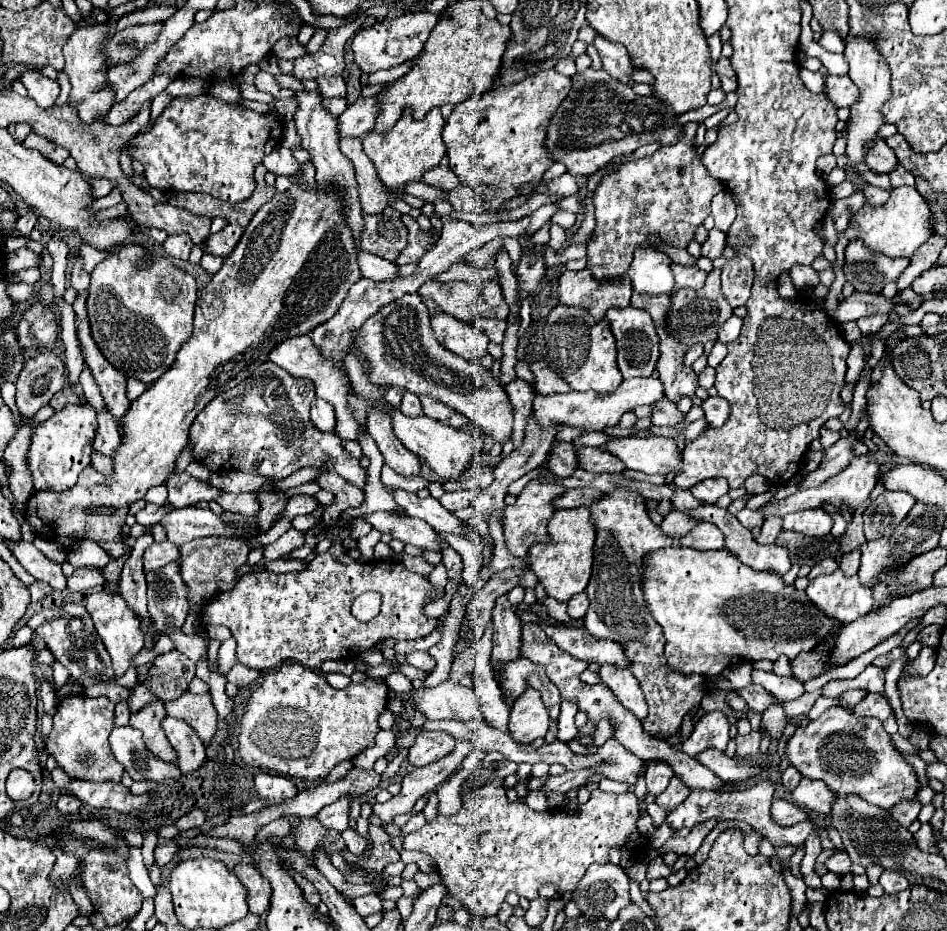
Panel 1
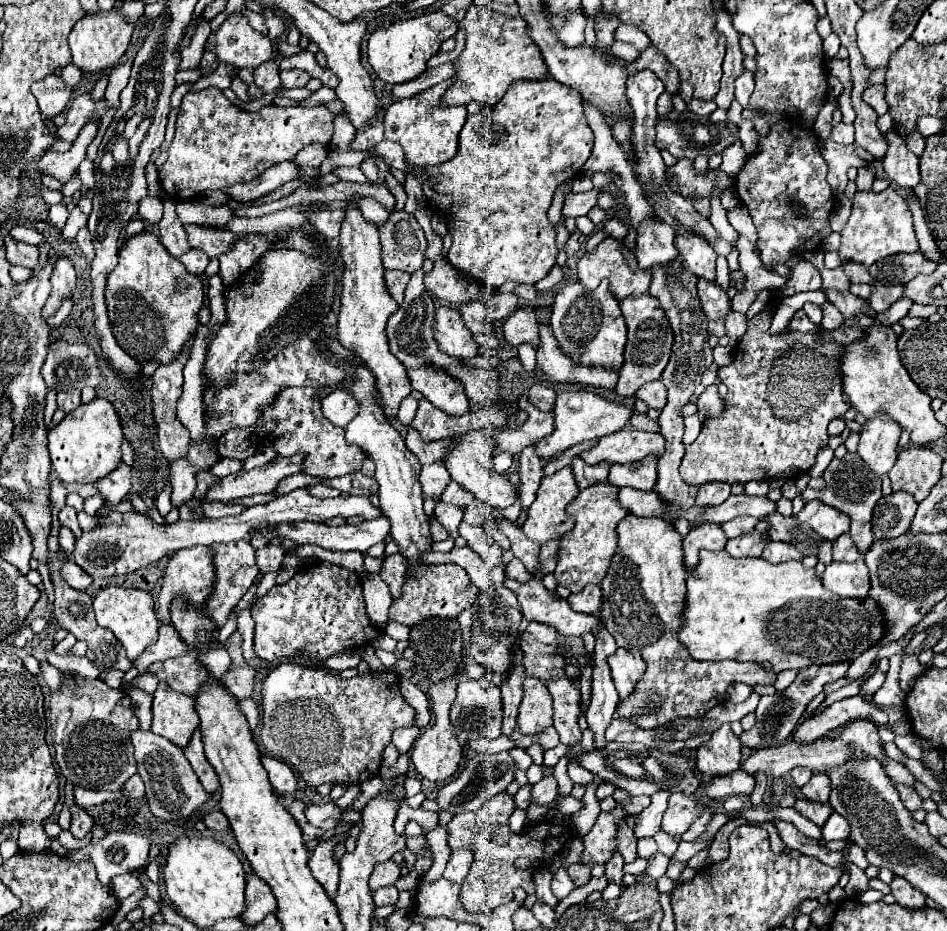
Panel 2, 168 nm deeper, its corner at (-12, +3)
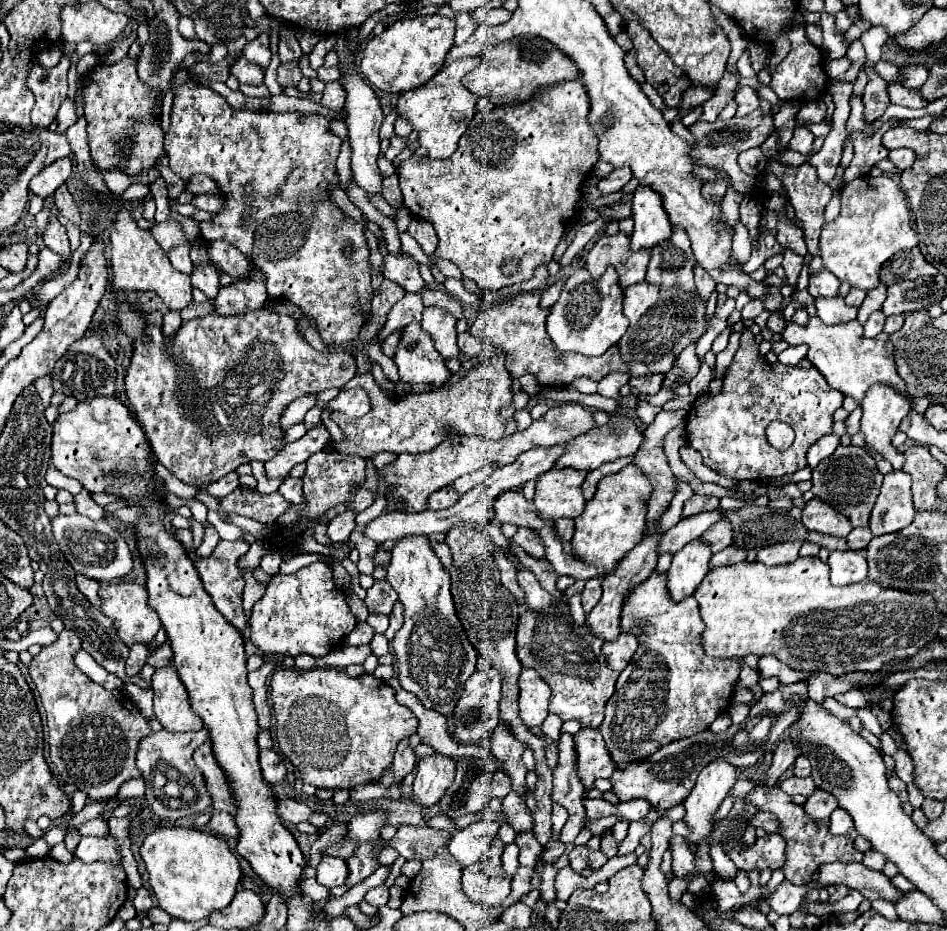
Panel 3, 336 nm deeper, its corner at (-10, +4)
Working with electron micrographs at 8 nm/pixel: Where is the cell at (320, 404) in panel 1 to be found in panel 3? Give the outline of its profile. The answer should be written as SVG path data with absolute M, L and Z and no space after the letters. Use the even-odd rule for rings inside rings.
M350 389L350 391L340 391L336 399L332 399L328 405L330 413L340 411L346 417L362 417L370 411L370 399L364 389Z

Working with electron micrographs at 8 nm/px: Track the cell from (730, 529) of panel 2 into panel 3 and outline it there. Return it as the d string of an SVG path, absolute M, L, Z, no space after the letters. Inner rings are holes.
M718 521L702 535L702 539L712 543L712 553L718 553L732 543L732 525L728 525L728 521Z

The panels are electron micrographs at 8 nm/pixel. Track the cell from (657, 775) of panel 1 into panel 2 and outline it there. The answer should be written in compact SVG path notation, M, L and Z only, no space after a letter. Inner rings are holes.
M660 790L658 794L652 796L650 806L636 816L634 836L636 836L638 840L640 840L640 838L652 838L652 836L660 830L662 814L664 814L664 810L666 810L668 796L670 796L670 794L666 794L666 790Z

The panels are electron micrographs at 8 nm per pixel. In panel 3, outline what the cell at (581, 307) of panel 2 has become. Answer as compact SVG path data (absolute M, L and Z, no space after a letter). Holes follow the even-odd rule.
M608 267L600 279L594 279L586 269L574 271L574 275L564 283L560 299L550 307L546 327L552 343L560 351L602 355L616 345L628 329L628 319L622 313L622 289L616 271Z

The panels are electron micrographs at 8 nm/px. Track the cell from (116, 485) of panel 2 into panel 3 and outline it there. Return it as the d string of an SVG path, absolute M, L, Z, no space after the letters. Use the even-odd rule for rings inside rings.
M82 489L82 491L76 495L76 507L78 507L78 513L80 513L80 515L90 517L92 521L104 519L104 517L108 515L108 511L106 511L104 507L100 507L100 505L92 499L92 493L88 493L86 489Z

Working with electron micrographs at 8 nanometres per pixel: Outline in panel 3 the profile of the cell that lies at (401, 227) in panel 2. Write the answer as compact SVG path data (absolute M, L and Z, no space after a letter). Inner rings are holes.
M404 251L384 255L382 275L390 281L396 281L406 293L424 289L424 279L418 273L418 261Z

